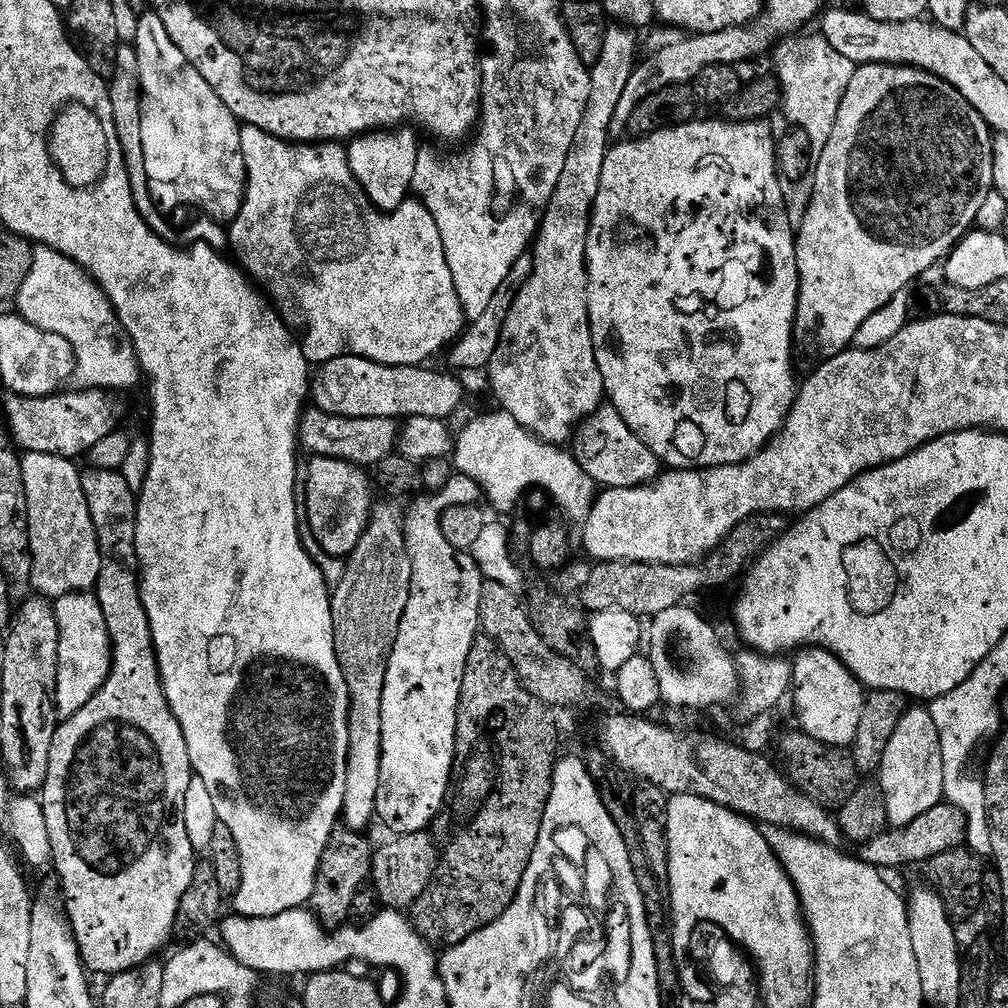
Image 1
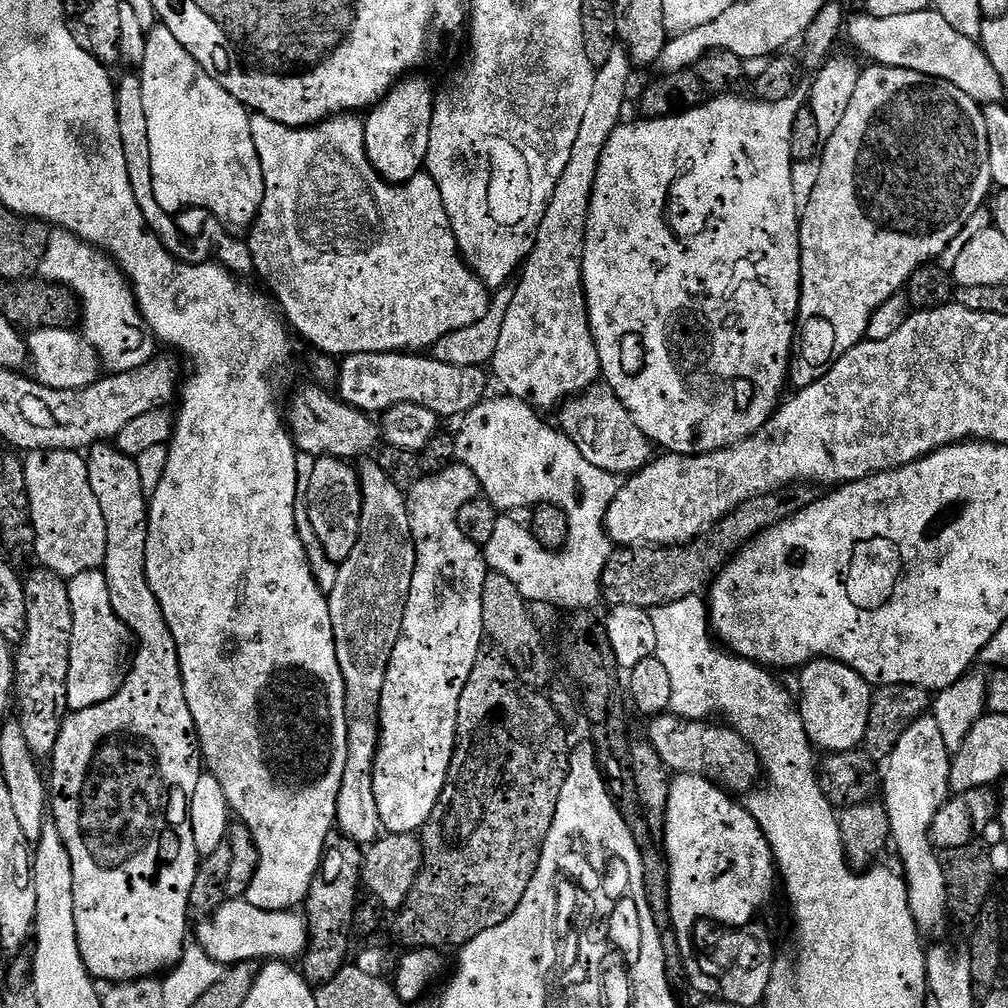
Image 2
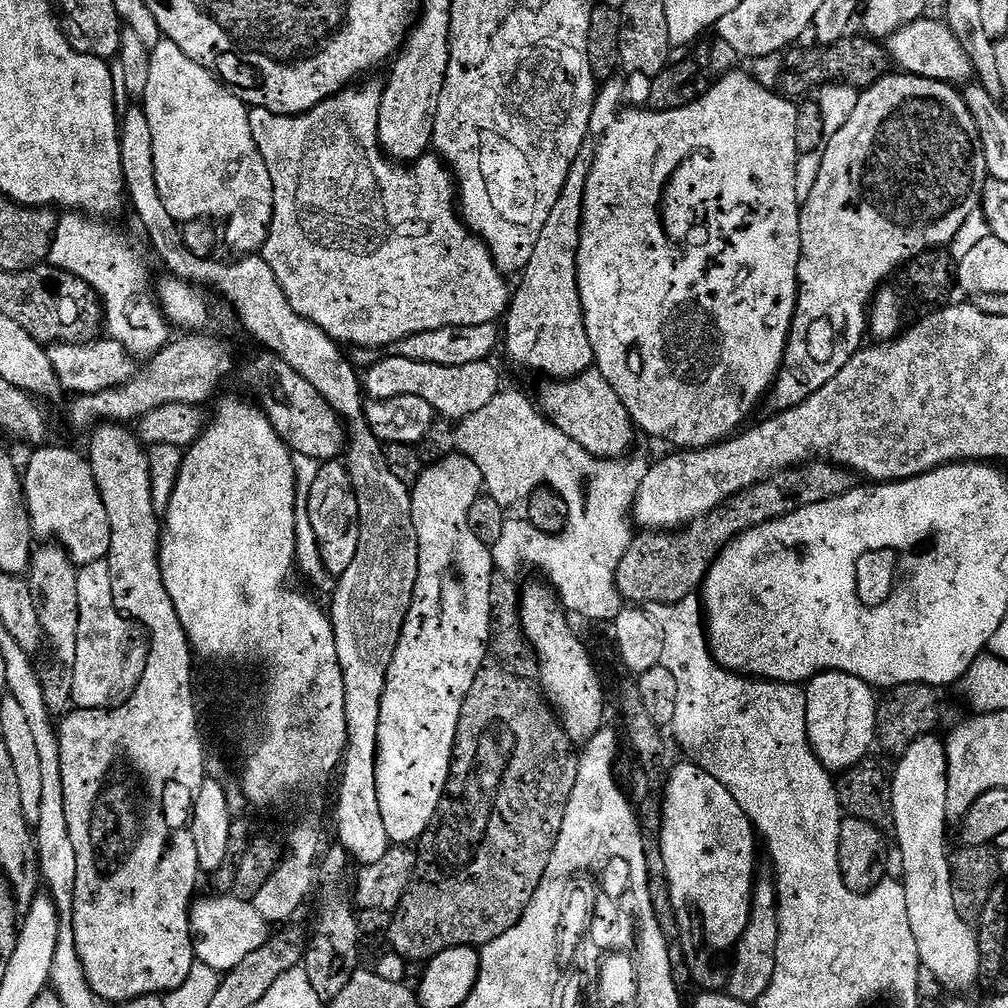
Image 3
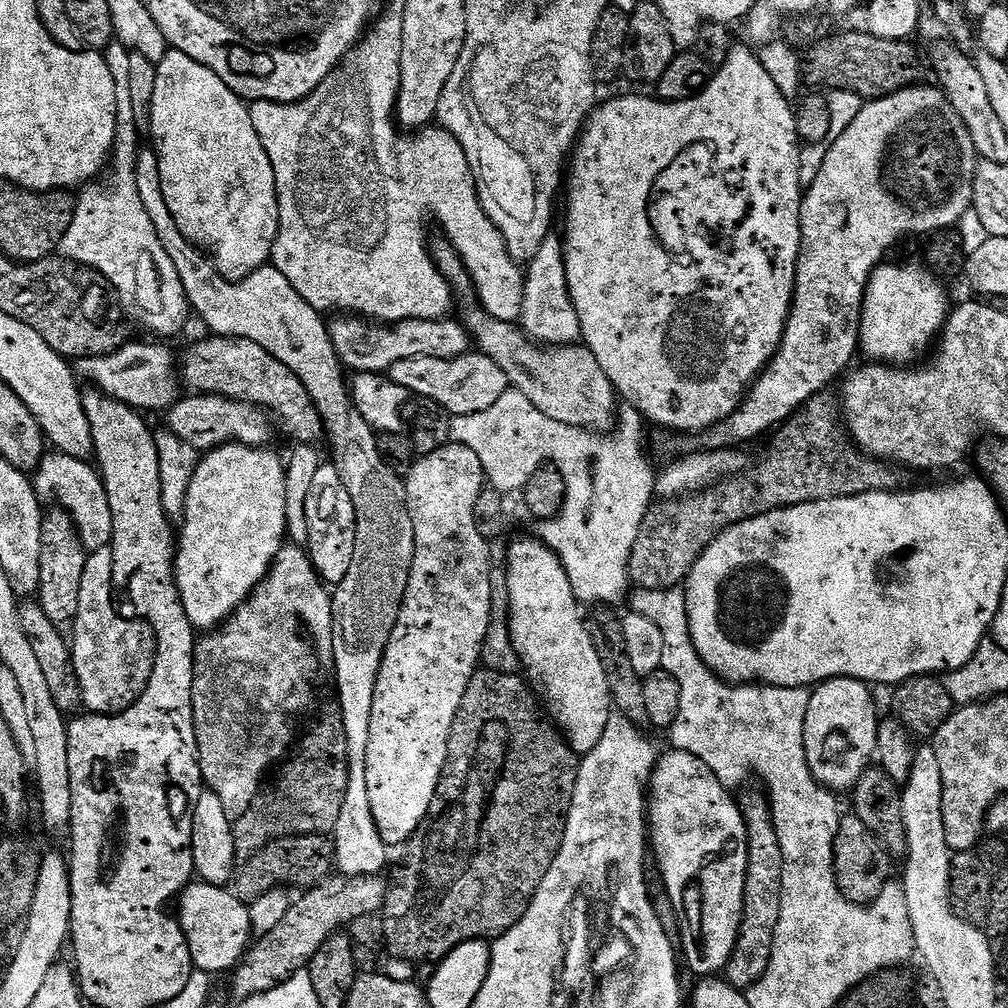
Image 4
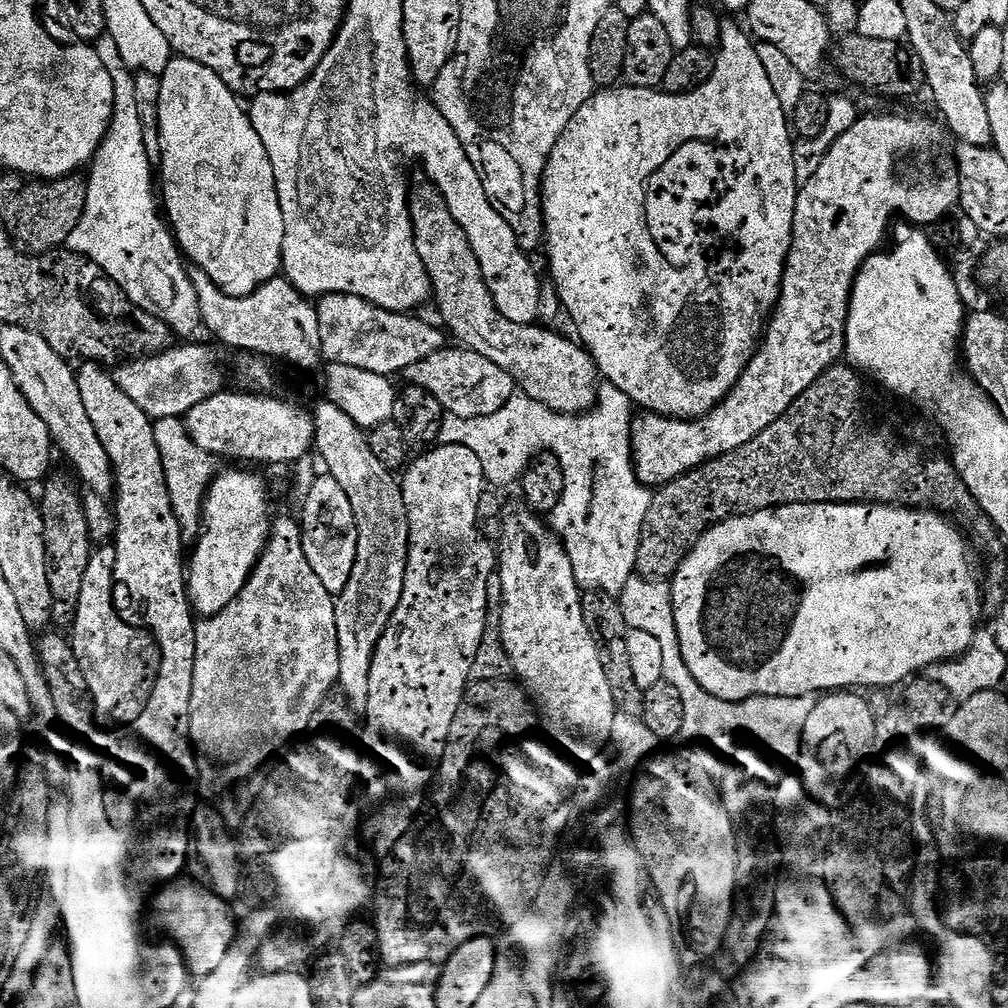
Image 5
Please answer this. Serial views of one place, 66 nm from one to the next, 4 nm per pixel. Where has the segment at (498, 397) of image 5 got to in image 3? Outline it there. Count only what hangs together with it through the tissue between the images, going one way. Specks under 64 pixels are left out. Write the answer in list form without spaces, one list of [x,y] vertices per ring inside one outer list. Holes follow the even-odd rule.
[[[398,354],[391,355],[367,365],[365,372],[368,373],[363,373],[362,388],[371,399],[389,400],[402,398],[402,394],[414,394],[414,398],[430,402],[441,417],[459,422],[470,414],[478,414],[502,388],[500,372],[488,360],[470,362],[466,366],[434,366],[430,362],[414,362]]]

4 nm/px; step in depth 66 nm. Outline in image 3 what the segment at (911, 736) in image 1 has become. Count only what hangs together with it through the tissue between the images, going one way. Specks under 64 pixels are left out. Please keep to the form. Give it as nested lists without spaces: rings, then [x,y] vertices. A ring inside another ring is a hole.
[[[920,736],[905,752],[899,753],[896,773],[893,771],[890,776],[893,792],[891,823],[896,824],[896,844],[900,847],[900,864],[904,867],[902,883],[906,890],[906,914],[910,914],[910,930],[914,930],[914,942],[918,942],[923,971],[937,976],[948,988],[972,988],[980,980],[979,948],[973,925],[966,923],[954,906],[948,828],[944,825],[950,820],[946,802],[948,759],[945,743],[935,736]]]

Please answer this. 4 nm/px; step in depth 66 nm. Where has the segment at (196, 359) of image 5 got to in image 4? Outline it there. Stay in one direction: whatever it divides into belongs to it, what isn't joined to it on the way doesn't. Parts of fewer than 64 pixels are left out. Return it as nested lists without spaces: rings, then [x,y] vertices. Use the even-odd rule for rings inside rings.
[[[121,343],[117,352],[105,356],[85,356],[77,360],[74,371],[81,381],[89,380],[93,389],[106,396],[113,396],[123,404],[139,410],[141,413],[160,412],[172,407],[182,396],[182,380],[178,375],[178,360],[164,344],[128,344]]]

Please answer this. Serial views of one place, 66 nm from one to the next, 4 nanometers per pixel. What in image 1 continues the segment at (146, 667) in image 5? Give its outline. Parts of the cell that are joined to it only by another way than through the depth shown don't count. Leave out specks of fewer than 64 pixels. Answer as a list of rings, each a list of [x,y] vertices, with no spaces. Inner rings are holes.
[[[91,591],[71,592],[55,601],[60,626],[60,658],[56,679],[56,710],[61,721],[69,720],[106,682],[112,672],[114,647],[103,603]]]

